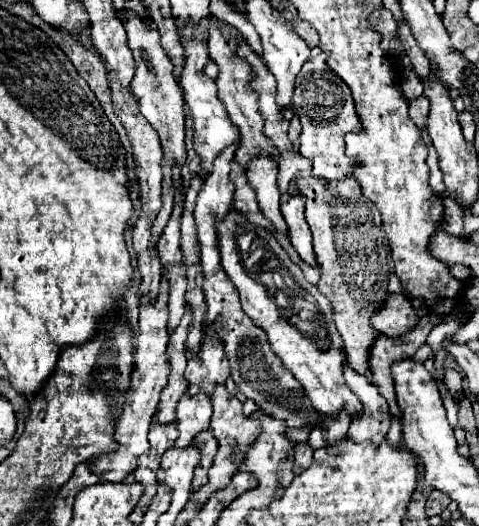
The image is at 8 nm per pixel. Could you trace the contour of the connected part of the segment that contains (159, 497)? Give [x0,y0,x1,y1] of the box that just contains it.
[153,483,171,510]

